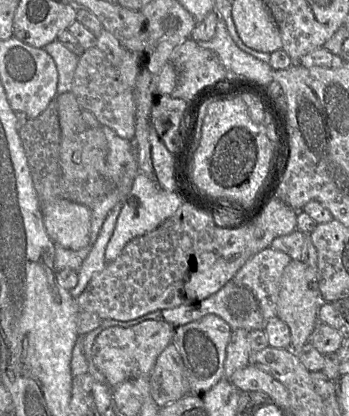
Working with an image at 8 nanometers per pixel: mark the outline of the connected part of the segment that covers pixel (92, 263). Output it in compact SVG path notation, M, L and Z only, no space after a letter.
M121 201L113 207L112 211L109 213L108 217L103 223L101 231L92 247L92 250L82 262L78 270L78 284L75 288L70 290L70 293L74 298L83 293L94 274L102 271L107 265L105 260L105 251L114 233L117 219L123 204L123 201Z

